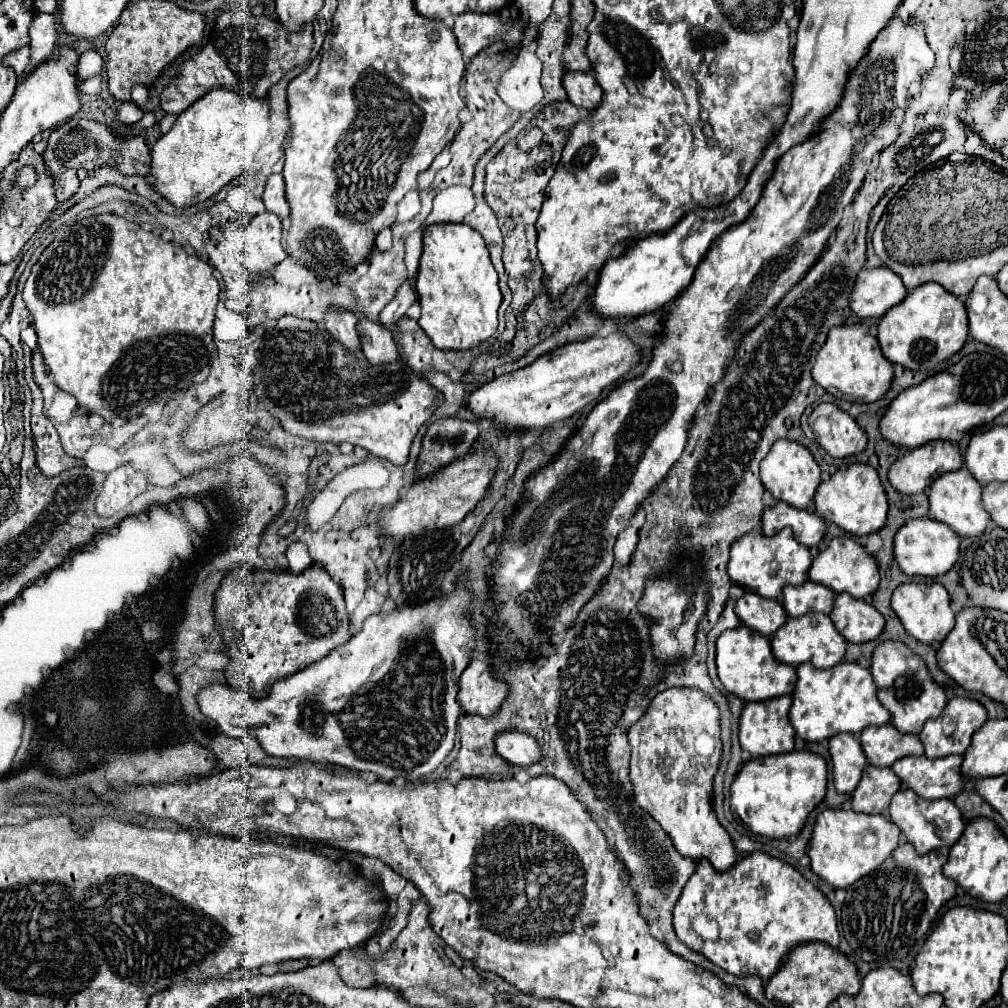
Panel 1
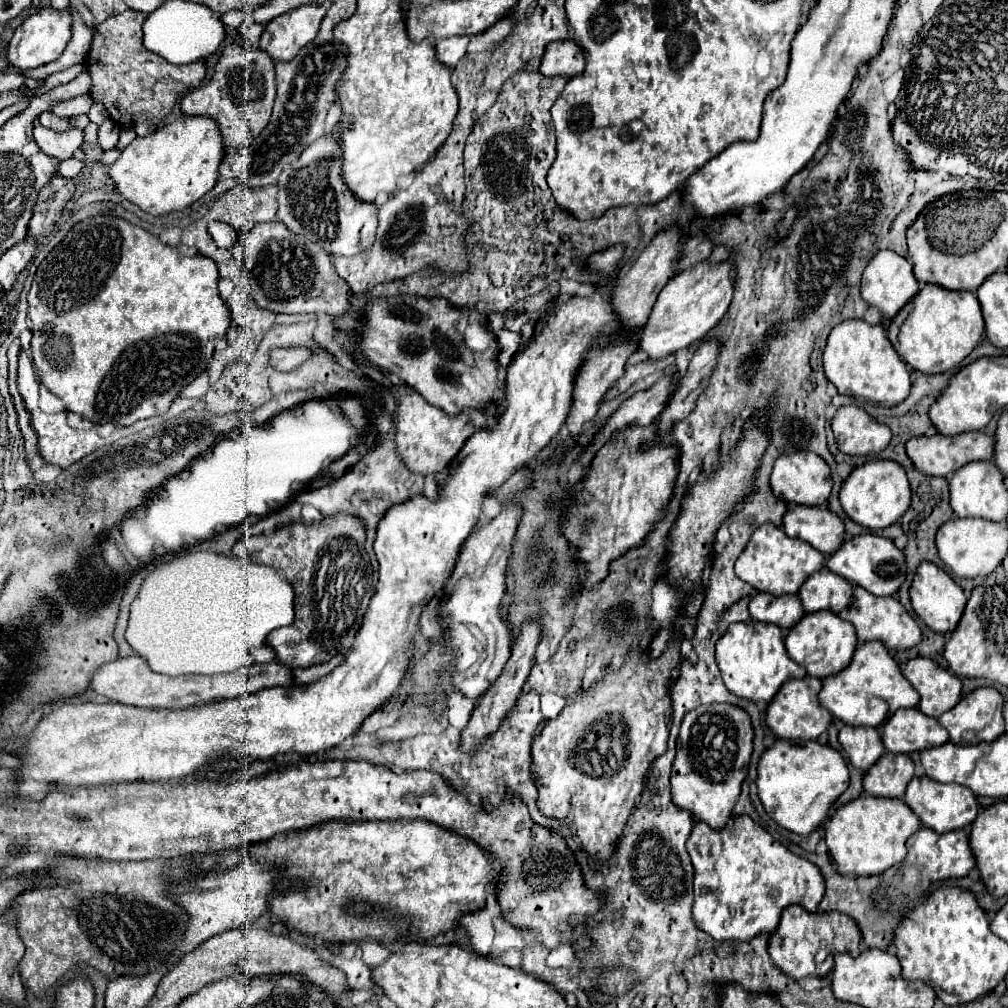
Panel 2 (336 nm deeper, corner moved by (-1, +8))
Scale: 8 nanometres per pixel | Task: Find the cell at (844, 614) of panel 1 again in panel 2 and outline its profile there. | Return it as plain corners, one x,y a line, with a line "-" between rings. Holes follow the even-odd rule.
859,586
853,592
851,604
839,612
839,618
847,620
847,622
851,622
855,626
859,644
871,642
871,640
881,640
891,652
897,652
897,650
915,648
923,640
921,628
907,614
907,610
901,606
901,602
897,598
877,598
877,596
869,594
867,590
859,588

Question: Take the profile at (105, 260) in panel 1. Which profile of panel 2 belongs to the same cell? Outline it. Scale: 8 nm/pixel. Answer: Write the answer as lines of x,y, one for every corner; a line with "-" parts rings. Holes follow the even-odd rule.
95,216
89,220
83,220
73,226
73,230
47,254
47,258
41,262
37,268
37,274
33,278
31,290
27,294
29,300
29,320
33,322
33,340
31,340
31,358
33,366
39,374
41,384
55,394
57,398
63,400
65,410
75,412
93,424
115,424
115,426
131,426
137,420
151,418
151,416
163,416
171,402
179,396
179,392
191,384
201,372
207,370
211,356
213,356
213,346
217,340
221,340
229,328
229,308
221,300
217,292
217,264
207,258
207,256
183,256
177,248
171,248
163,242
159,242
157,236
149,234
147,230
125,222
117,216

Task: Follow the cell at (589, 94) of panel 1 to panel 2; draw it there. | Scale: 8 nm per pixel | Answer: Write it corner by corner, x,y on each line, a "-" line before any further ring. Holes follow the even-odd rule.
559,40
547,44
539,72
543,72
545,76
571,78
581,74
583,66
585,66
583,50
573,40

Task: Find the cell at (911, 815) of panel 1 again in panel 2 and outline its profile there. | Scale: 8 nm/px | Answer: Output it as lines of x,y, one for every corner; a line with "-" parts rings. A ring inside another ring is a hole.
913,778
907,786
905,792
905,804
921,818
923,826
937,830
937,832
951,832
957,828
969,828
979,812
977,798
967,786
957,786
957,784
941,784
941,782
931,782
931,778

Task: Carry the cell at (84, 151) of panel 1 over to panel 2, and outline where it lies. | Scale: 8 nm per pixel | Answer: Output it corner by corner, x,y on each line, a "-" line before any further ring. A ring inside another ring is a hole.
55,176
51,180
51,184
47,188
43,188
39,194
39,200
33,208
27,236
37,242
41,238
45,238
55,228
67,202
73,198
73,192
75,192
75,184
71,180

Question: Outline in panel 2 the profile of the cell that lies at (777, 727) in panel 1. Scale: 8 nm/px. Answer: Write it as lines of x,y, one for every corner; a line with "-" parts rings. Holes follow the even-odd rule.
805,676
801,680
787,680
779,694
771,700
767,708
767,726
779,736
787,740
817,740
833,722
833,716
829,710
825,710
817,694
821,690
821,680
813,676

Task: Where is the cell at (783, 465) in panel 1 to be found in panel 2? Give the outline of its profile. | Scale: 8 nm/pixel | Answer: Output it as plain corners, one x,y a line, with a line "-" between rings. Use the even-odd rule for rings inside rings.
795,452
795,454
779,456
771,472
771,488
773,488
773,494
787,504
823,506
833,488
831,470
827,462
823,462
823,458
819,458
815,452

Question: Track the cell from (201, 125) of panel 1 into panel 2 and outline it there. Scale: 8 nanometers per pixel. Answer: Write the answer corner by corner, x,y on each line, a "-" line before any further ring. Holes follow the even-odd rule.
181,116
179,120
157,128
155,132
135,138
117,158
117,162
109,168
109,178
115,184
115,190
129,200
131,204
139,206
143,212
153,216
163,216
175,210
185,210
203,194
207,194
217,182
217,170
223,160
223,140
217,128
217,122
205,116

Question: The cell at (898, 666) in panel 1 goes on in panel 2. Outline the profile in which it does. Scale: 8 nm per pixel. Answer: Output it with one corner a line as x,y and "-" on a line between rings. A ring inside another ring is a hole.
913,658
901,670
903,676
919,692
919,710
923,714
939,718
943,712
951,710
959,702
963,690
961,680
949,670
943,670
933,660

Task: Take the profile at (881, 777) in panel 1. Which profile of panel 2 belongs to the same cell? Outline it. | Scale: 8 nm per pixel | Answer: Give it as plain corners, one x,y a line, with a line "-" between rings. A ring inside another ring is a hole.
885,752
863,776
863,788
871,796
903,798
913,778
913,760
907,754

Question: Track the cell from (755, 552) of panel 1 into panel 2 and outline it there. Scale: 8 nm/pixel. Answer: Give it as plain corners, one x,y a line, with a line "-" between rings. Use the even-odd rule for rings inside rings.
763,524
757,528
743,550
743,554
735,562
735,574
753,586
757,592
769,592
769,594
797,594
803,582
819,572
825,566
825,556
815,550
813,546
807,546
807,542
799,538
789,538
783,528
775,524

